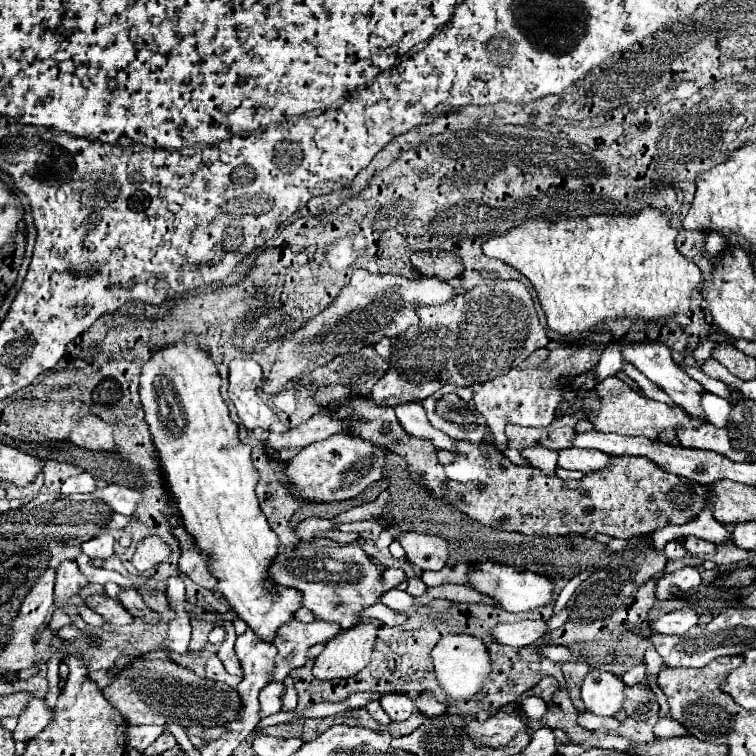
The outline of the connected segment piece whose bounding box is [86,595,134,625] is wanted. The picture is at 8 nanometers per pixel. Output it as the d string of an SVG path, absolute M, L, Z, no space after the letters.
M94 595L94 597L88 597L86 599L88 607L94 609L96 613L100 613L108 623L112 625L120 625L120 623L134 623L134 617L128 615L128 611L124 611L124 607L110 599L108 595Z

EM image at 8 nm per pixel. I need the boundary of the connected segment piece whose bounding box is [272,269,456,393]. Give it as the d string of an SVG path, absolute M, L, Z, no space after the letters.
M358 269L350 283L340 291L330 307L326 307L320 315L316 315L306 327L288 337L288 341L280 347L278 359L272 367L272 393L278 393L290 381L300 375L314 371L316 367L326 365L332 357L350 355L362 349L364 345L376 345L382 337L374 337L376 333L384 337L398 337L408 327L418 325L416 305L444 305L456 297L454 287L440 279L406 279L396 275L372 275L364 269Z

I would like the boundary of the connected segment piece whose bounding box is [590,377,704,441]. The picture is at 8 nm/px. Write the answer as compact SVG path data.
M606 377L604 381L600 381L596 385L596 393L600 397L604 397L604 405L600 407L600 411L592 411L590 413L590 421L594 423L594 429L600 431L600 433L644 435L650 441L658 441L660 431L664 431L664 429L674 429L674 431L678 431L678 427L694 427L694 429L698 429L704 423L700 417L688 415L682 407L666 405L666 403L660 403L660 401L646 399L644 395L640 395L638 391L628 387L618 377Z

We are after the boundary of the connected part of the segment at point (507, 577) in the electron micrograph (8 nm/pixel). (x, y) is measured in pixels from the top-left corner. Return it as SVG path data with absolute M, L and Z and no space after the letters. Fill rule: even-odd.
M486 561L486 563L480 563L480 565L472 567L468 577L470 577L468 585L472 585L480 593L496 599L502 605L502 609L506 609L510 613L530 611L530 609L544 607L544 605L554 601L554 583L550 579L540 577L536 573L530 573L530 571L516 571L512 567L500 567L498 563Z

